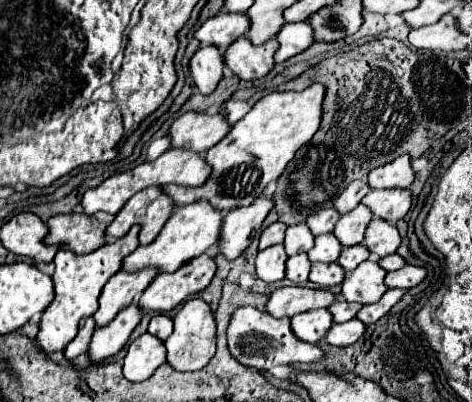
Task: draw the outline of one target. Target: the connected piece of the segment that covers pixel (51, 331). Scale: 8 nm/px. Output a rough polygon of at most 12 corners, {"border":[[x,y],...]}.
{"border":[[141,227],[89,255],[55,255],[37,343],[61,351],[139,247]]}

